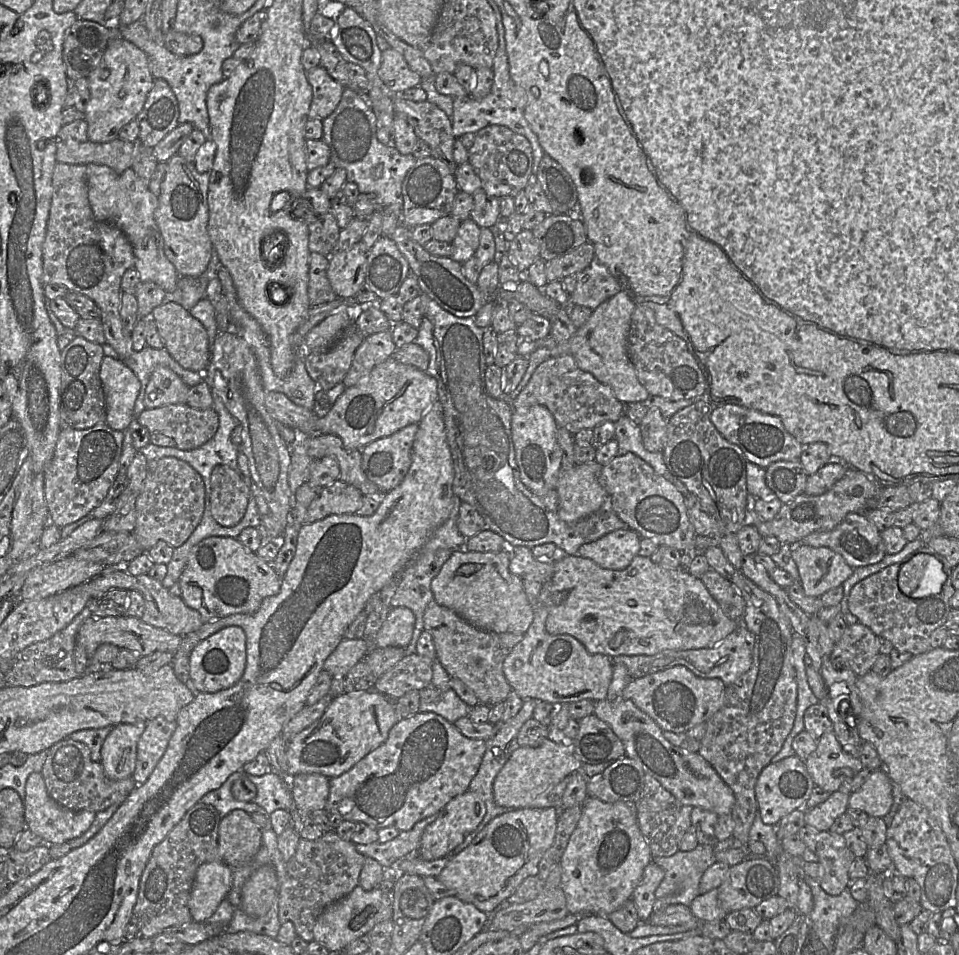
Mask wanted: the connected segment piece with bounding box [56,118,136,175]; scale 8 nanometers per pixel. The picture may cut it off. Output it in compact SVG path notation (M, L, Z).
M84 118L61 127L57 136L57 162L105 165L118 175L132 167L136 143L120 138L107 143L94 143L88 139L87 129L88 125Z

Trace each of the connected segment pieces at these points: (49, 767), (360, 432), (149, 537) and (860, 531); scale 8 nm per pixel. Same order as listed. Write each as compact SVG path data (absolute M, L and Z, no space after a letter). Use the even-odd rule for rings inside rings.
M70 738L62 739L48 749L41 774L48 794L60 805L74 811L98 813L113 805L121 805L139 785L133 776L117 781L107 778L102 764L91 759L90 749Z
M388 358L355 386L347 388L329 413L317 420L317 432L310 436L334 434L348 449L362 450L375 440L390 436L408 425L419 424L437 400L437 380L434 377L414 366Z
M163 457L147 463L147 476L136 501L133 534L144 552L163 541L173 548L182 546L201 522L205 509L205 486L201 475L188 463Z
M863 512L849 513L834 529L813 532L802 538L799 543L815 548L830 548L840 554L852 568L875 564L886 555L881 532L867 519Z

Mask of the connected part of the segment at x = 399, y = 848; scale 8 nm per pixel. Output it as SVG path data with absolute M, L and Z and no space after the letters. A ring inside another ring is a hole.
M433 815L416 823L409 831L400 832L399 835L388 842L371 844L355 844L357 851L365 857L375 859L385 868L399 859L405 857L418 857L415 855L425 828L431 824L437 815Z

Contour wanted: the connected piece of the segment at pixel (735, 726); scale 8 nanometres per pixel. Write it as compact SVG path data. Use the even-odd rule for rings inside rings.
M735 571L730 581L745 601L743 621L754 636L752 665L735 683L726 687L724 699L719 709L705 722L706 732L700 740L698 753L715 769L722 780L731 788L735 804L731 810L734 820L733 838L715 842L715 852L729 848L746 847L749 831L758 811L755 784L764 767L772 762L781 750L785 739L792 730L797 706L797 682L793 666L793 629L789 620L780 611L776 600L739 571Z

